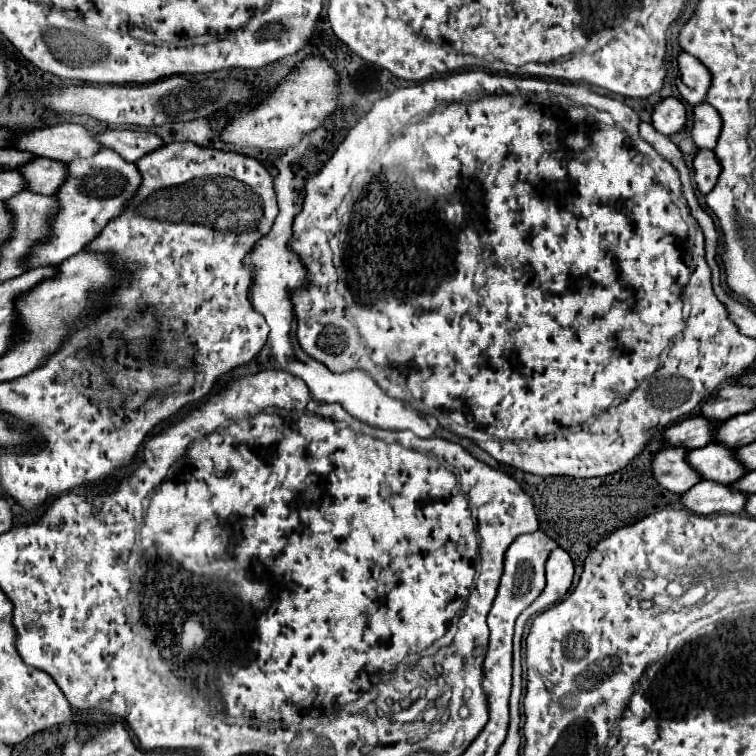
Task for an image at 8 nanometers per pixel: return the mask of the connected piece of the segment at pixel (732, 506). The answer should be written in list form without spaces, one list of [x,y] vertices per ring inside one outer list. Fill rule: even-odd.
[[[698,482],[684,492],[682,502],[696,514],[744,514],[748,494],[720,482]]]

